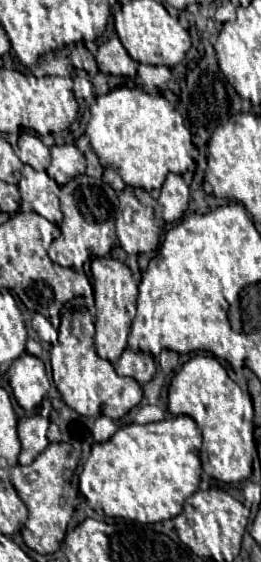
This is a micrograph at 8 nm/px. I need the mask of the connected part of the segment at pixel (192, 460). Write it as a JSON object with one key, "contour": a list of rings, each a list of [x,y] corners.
{"contour":[[[180,415],[176,419],[164,419],[150,425],[138,425],[138,423],[126,425],[118,429],[108,441],[92,445],[92,453],[80,473],[80,492],[94,511],[104,513],[106,517],[122,517],[138,523],[158,523],[172,519],[178,513],[182,513],[184,501],[194,491],[198,491],[202,475],[201,447],[202,433],[194,423],[194,419],[188,415]]]}

